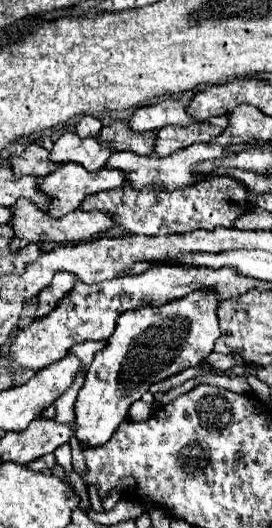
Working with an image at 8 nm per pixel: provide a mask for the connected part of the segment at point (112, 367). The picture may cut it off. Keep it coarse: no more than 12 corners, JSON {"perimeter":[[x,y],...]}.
{"perimeter":[[217,296],[119,316],[75,402],[101,446],[151,384],[199,366]]}

